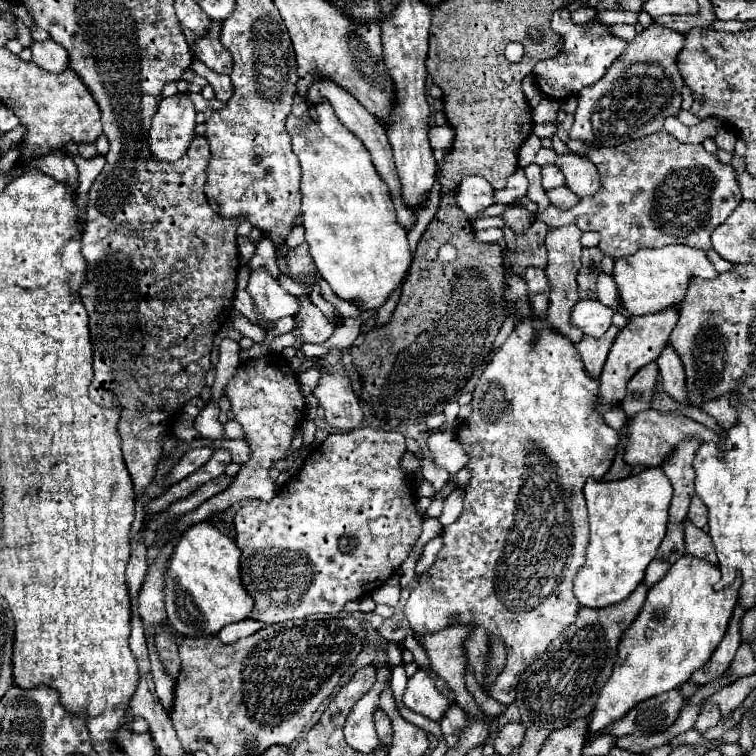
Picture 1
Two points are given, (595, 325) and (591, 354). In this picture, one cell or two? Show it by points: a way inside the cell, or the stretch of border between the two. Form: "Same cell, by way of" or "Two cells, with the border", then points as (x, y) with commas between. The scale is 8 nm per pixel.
Two cells, with the border (584, 336), (589, 335), (590, 337), (595, 338), (602, 337), (602, 335), (604, 335), (604, 333), (612, 326)

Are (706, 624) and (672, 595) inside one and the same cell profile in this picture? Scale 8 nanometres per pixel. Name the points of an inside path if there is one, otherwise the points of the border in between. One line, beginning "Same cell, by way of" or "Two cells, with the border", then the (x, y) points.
Same cell, by way of (690, 608)

